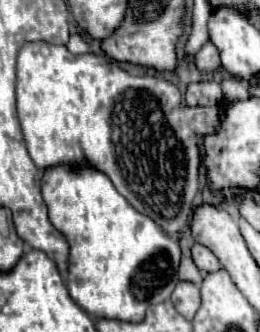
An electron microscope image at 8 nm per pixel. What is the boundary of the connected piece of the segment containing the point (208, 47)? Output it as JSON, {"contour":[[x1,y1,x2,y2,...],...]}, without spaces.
{"contour":[[207,40,203,44,203,48,195,54,195,64,201,72,219,72,221,70,221,60,219,60,219,52,215,48,215,44,211,40]]}

